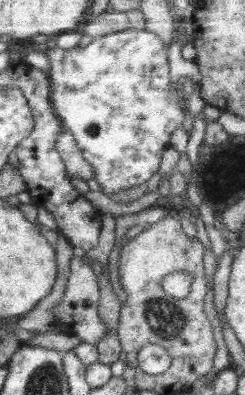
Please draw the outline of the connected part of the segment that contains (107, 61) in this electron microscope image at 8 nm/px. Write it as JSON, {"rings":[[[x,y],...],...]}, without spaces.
{"rings":[[[144,29],[117,31],[116,33],[110,33],[104,36],[97,36],[85,47],[76,46],[72,49],[62,49],[56,45],[54,48],[47,48],[41,51],[48,56],[48,62],[50,62],[50,69],[47,74],[50,78],[50,95],[54,113],[61,120],[64,131],[68,130],[74,136],[82,157],[94,168],[93,178],[100,183],[101,191],[107,196],[122,193],[136,185],[142,185],[142,183],[146,183],[154,173],[158,172],[162,153],[170,147],[170,135],[172,135],[178,127],[182,126],[182,121],[184,121],[185,115],[187,114],[182,93],[176,92],[175,89],[172,88],[173,83],[170,82],[167,48],[167,45],[155,33]]]}

